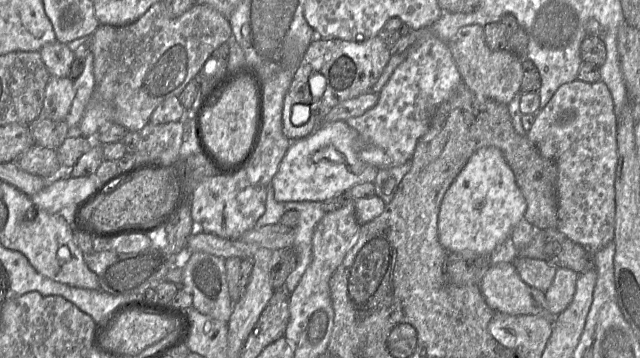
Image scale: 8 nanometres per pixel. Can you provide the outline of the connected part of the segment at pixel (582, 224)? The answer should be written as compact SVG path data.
M575 79L561 85L556 90L547 105L536 113L536 119L526 133L527 138L533 143L540 155L551 160L557 168L557 228L592 254L614 240L614 181L617 166L616 131L617 117L607 85L602 80L588 83Z

